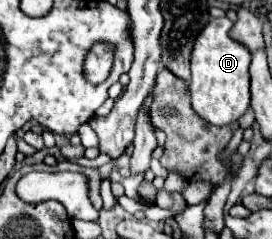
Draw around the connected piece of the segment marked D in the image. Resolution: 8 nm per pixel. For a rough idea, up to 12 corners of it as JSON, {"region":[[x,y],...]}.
{"region":[[211,18],[191,54],[193,110],[215,126],[249,108],[245,44]]}

